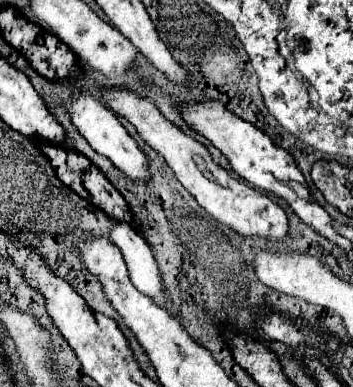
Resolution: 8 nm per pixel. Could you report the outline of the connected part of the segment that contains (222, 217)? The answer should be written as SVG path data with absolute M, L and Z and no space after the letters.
M105 91L103 95L109 101L109 105L113 107L113 111L117 115L129 119L129 123L133 123L133 127L139 131L143 141L165 157L167 165L173 169L173 173L177 175L181 185L219 223L235 229L243 237L263 237L267 241L287 239L289 221L287 221L285 211L275 201L271 201L265 193L261 193L259 189L249 187L245 183L239 183L223 167L213 163L209 151L199 141L187 137L177 125L167 121L149 99L129 93L129 91Z

